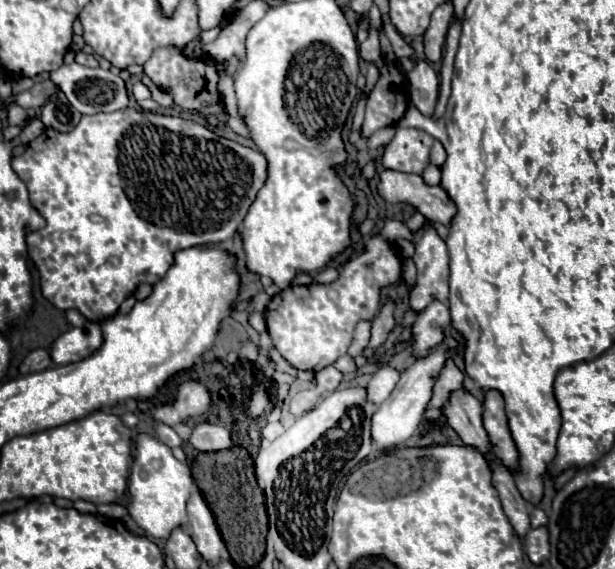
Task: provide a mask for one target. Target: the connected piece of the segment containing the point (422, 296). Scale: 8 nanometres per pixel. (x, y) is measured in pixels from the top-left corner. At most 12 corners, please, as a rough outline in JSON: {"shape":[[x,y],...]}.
{"shape":[[432,227],[416,243],[410,309],[448,299],[448,251]]}

